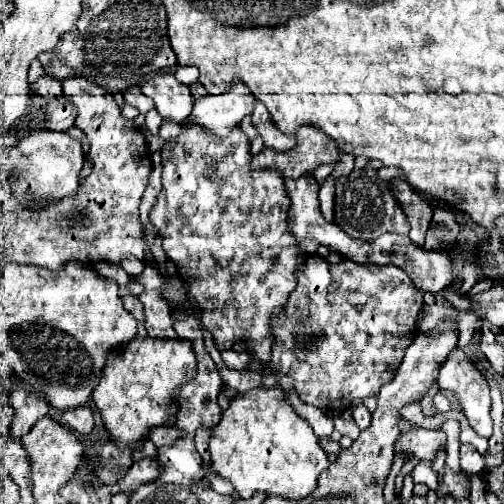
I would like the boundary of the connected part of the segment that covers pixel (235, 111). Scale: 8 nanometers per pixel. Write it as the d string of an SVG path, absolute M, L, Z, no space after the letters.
M240 86L230 88L218 96L196 98L190 120L210 128L218 136L228 136L232 128L240 124L244 116L250 116L254 110L254 96L250 92L240 94Z

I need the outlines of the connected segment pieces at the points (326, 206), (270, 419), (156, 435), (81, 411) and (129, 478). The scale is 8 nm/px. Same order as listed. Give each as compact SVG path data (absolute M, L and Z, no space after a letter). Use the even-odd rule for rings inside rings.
M330 174L324 184L320 186L318 197L320 202L320 210L326 220L334 220L334 196L336 196L336 174ZM334 176L334 178L330 178ZM326 182L332 182L332 184L326 184Z
M280 386L274 388L252 388L248 392L236 394L230 400L228 410L222 412L220 422L212 428L208 450L212 458L212 468L232 482L234 490L240 494L240 498L250 498L254 492L262 490L268 496L286 496L290 500L304 498L314 492L316 480L330 466L326 452L318 444L318 436L314 434L312 426L296 414L296 410L290 406L284 390Z
M154 426L154 428L150 428L148 434L150 434L148 440L152 440L160 448L160 446L170 446L180 436L180 430L172 428L172 426Z
M78 406L72 410L66 410L62 416L62 424L78 430L80 434L88 434L94 428L94 416L88 406Z
M144 458L140 462L134 462L130 466L130 470L124 474L124 478L120 478L116 484L112 486L102 486L102 492L106 494L116 494L116 492L134 492L140 484L144 482L150 482L158 476L158 464L156 460L150 460L150 458Z

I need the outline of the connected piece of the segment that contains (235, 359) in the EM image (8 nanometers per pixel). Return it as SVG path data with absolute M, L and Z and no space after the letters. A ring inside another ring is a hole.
M222 350L222 358L224 358L224 364L232 370L238 370L238 372L248 372L250 368L250 354L248 352L234 352L234 350Z

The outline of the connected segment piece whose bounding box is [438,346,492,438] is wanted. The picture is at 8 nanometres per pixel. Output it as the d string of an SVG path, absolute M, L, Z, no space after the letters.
M456 346L448 354L448 358L438 366L438 386L442 390L456 392L470 426L480 436L492 436L490 388L480 370L476 370L474 364L466 358L462 348Z

